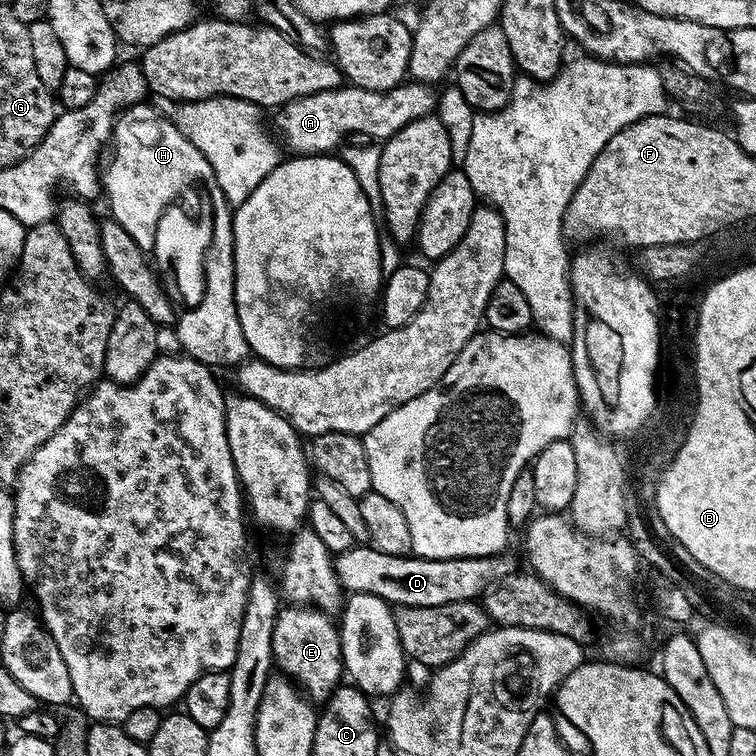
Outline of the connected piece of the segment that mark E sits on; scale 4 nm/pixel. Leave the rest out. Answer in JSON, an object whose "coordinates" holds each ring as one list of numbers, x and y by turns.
{"coordinates":[[281,607,274,626,272,658,275,667,312,702,327,702,332,697,332,691,341,687,340,676,345,675,339,627,329,613,319,612,316,608]]}

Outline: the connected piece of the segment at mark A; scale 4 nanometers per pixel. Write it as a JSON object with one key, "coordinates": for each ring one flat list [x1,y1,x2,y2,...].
{"coordinates":[[420,80,407,82,385,92,362,90,341,86,334,90,322,90,318,94,300,96,283,105,275,113,276,124,284,135,282,144,292,154,328,154,339,142,340,136,360,136,372,142,389,140,402,126,423,116,433,115,436,109,437,89]]}

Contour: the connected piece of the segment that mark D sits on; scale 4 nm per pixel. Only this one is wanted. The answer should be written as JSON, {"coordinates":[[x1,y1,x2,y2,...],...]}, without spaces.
{"coordinates":[[354,546,335,557,336,573,345,593,361,592,382,598,389,606,446,606,463,600,479,601,489,588,517,571,508,554,495,556,459,556,431,560,409,554,382,554,371,546]]}

